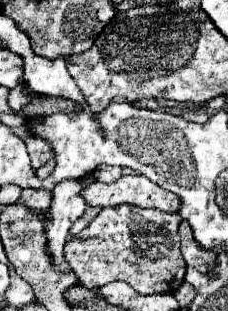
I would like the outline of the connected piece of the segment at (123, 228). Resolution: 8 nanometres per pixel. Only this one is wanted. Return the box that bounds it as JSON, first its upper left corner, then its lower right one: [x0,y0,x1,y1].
[65,204,185,294]

